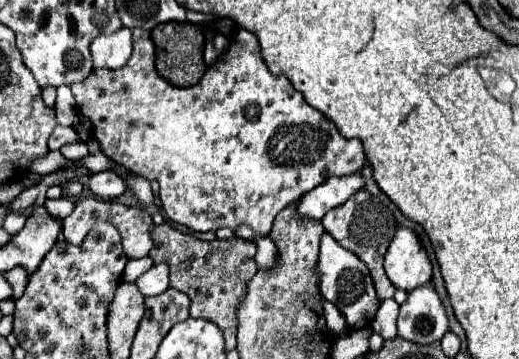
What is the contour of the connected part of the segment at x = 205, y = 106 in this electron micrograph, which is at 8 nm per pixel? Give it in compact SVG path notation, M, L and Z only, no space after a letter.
M240 28L237 30L237 34L233 36L233 40L239 40L239 42L229 44L229 48L219 56L213 66L207 68L207 72L203 74L203 80L199 84L187 86L187 88L175 88L173 84L163 80L163 76L159 76L159 72L155 68L155 46L153 46L151 38L145 36L139 42L133 44L133 54L131 54L131 58L125 66L121 66L117 70L107 70L107 68L93 70L91 76L85 82L73 86L73 96L75 96L75 102L77 102L77 110L85 118L91 120L93 136L99 140L101 152L107 158L115 160L125 170L129 170L137 176L143 176L147 180L157 180L159 182L159 198L161 198L163 210L173 222L185 224L185 226L193 228L195 232L207 232L207 230L219 230L219 228L235 230L235 228L247 224L249 228L253 228L253 232L257 236L269 236L273 220L283 208L287 208L291 202L299 200L303 194L317 188L319 184L323 184L331 176L347 176L347 174L355 174L357 170L361 170L361 166L365 164L365 152L363 152L363 146L361 146L359 140L343 138L337 132L333 122L329 122L319 110L311 108L305 102L303 94L297 92L285 76L269 74L265 62L261 60L257 38L251 32Z

